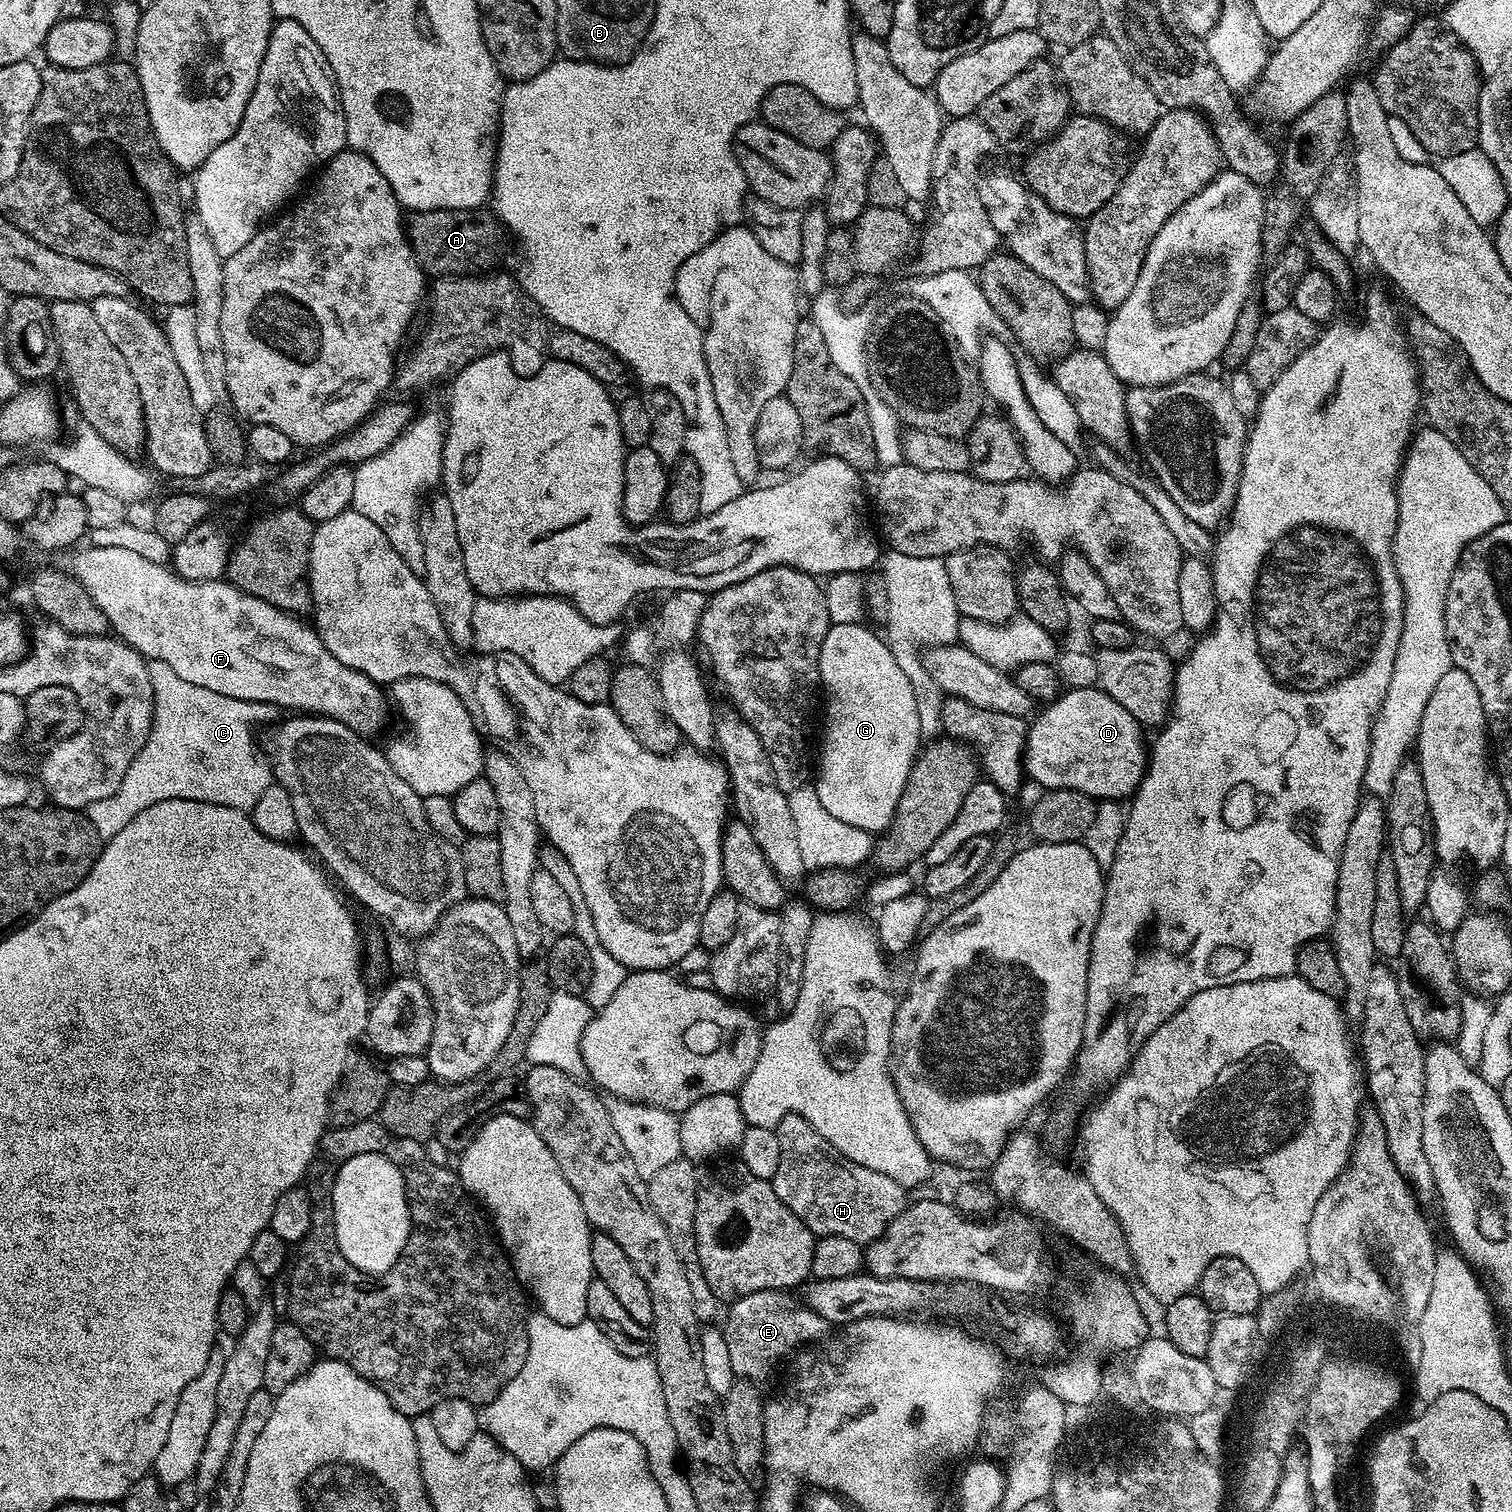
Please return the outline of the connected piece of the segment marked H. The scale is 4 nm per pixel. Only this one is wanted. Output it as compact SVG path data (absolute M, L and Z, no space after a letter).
M797 1112L786 1114L774 1131L778 1138L780 1161L770 1181L772 1189L786 1207L798 1214L813 1236L850 1238L850 1242L867 1246L908 1207L909 1193L894 1182L894 1178L878 1174L878 1170L858 1166L858 1162L841 1156L836 1147L826 1142L826 1138L822 1138L822 1134L818 1134L818 1130L814 1130L814 1126L810 1126L810 1122Z

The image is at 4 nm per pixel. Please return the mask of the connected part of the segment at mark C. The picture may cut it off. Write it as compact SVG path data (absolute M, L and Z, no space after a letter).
M148 660L148 673L150 686L154 690L154 718L150 738L146 738L146 746L142 746L134 762L130 762L130 770L126 770L122 786L118 786L118 790L114 790L110 798L102 798L88 805L88 820L100 831L101 837L110 838L118 834L122 826L130 826L130 822L134 822L134 818L138 818L142 810L174 798L201 800L251 813L262 794L265 794L266 788L274 783L272 764L264 755L263 747L258 743L258 736L252 733L252 728L259 724L271 725L278 716L276 705L214 694L214 690L206 690L206 686L194 686L194 682L178 678L178 674L174 674L174 670L170 670L170 666L166 666L166 662L161 660Z

